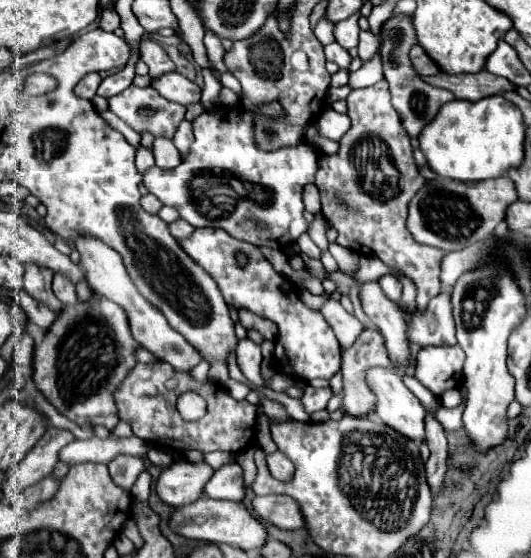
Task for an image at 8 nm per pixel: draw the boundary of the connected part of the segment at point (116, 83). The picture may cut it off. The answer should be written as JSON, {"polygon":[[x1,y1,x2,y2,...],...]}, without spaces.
{"polygon":[[131,51,131,59,129,59,129,63,125,65,125,69,107,75,107,77,101,81,101,85,99,85,99,89,97,89,97,95,109,99,109,97,125,91,125,89,131,85,133,77,135,77,135,63,137,63,137,51]]}

